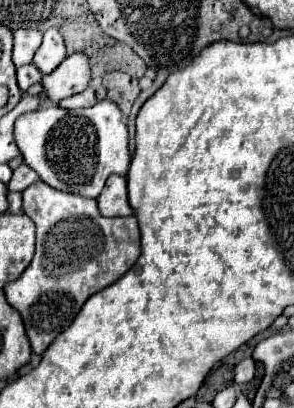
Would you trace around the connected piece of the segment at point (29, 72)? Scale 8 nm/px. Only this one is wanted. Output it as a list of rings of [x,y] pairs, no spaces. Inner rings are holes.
[[[33,63],[23,65],[23,67],[17,69],[17,83],[19,83],[19,89],[21,89],[21,91],[25,91],[27,87],[31,87],[31,85],[37,83],[39,79],[41,79],[41,73],[39,73],[39,69],[37,69]]]

